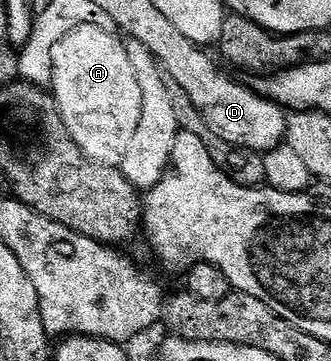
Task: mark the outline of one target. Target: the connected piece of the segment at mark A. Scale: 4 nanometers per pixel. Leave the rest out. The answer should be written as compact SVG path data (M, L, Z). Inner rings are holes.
M82 25L55 45L51 62L54 103L70 139L91 162L121 167L142 111L140 80L136 80L123 39L102 27Z

